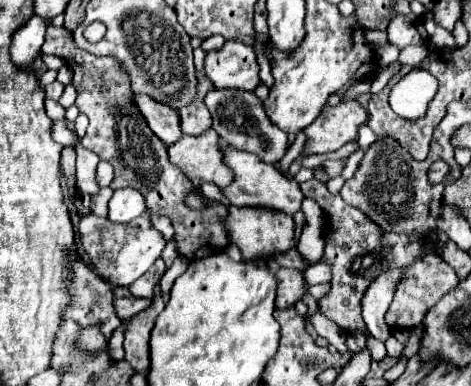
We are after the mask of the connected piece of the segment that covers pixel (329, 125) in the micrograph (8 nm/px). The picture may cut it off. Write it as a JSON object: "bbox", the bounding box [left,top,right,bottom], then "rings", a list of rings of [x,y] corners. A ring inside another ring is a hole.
{"bbox":[304,101,368,153],"rings":[[[340,101],[336,107],[326,105],[312,125],[304,129],[308,141],[304,153],[330,153],[356,141],[358,129],[368,123],[368,111],[356,101]]]}

